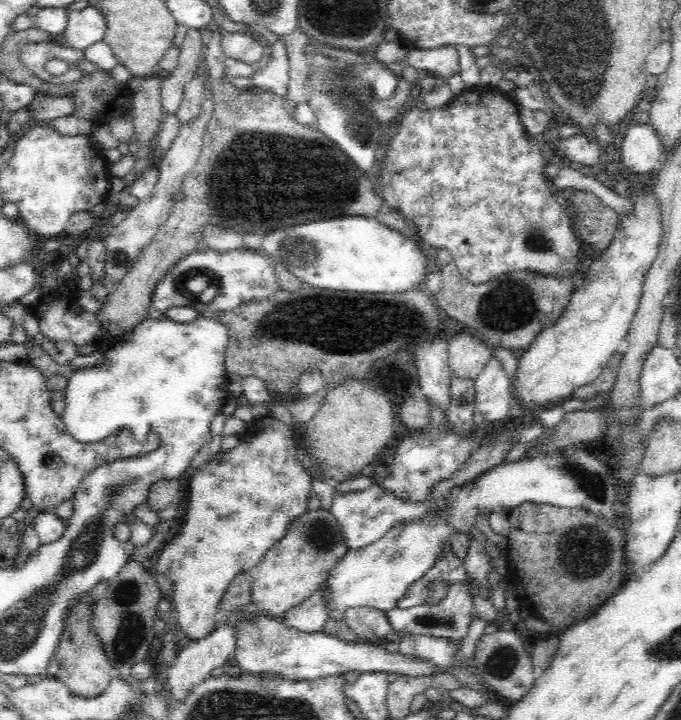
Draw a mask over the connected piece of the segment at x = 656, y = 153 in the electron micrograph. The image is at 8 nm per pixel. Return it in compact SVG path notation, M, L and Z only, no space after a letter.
M648 124L628 126L620 145L621 162L626 172L656 172L664 162L664 147L656 131Z

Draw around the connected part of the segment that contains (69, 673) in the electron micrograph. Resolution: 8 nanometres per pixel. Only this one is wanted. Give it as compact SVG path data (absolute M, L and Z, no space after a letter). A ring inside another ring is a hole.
M84 594L78 598L78 602L66 612L66 622L64 631L60 636L54 658L59 662L59 673L57 678L60 679L66 688L74 696L80 698L94 698L100 696L111 680L111 664L105 655L103 644L91 630L92 608L86 606L86 600L90 600L89 594Z

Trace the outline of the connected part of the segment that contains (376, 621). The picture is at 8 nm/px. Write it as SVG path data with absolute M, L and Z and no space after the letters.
M349 608L343 620L356 635L356 642L366 642L369 638L375 641L393 631L386 613L375 608Z

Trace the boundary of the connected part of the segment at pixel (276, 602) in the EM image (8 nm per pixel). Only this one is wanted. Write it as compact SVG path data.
M322 508L306 511L290 523L285 537L274 544L250 571L253 576L252 609L271 617L286 614L286 610L310 598L310 595L326 581L330 570L342 562L348 551L342 527L331 511Z

